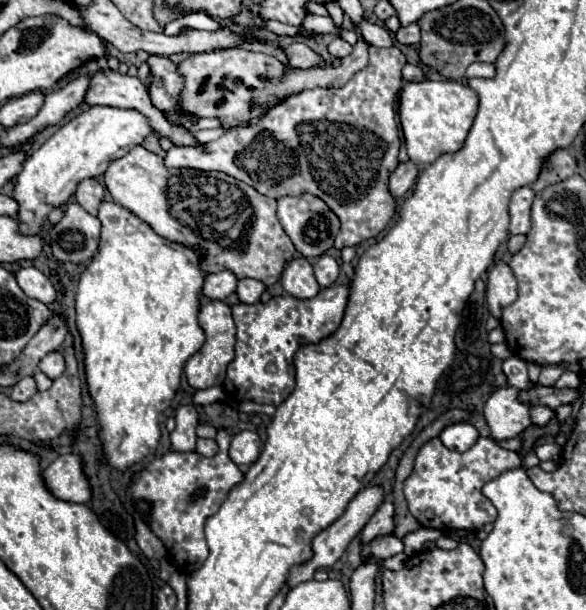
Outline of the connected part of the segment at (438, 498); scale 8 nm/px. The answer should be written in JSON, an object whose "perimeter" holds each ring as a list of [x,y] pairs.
{"perimeter":[[[479,437],[477,443],[465,451],[447,449],[441,439],[431,439],[419,449],[415,459],[415,469],[411,477],[405,481],[405,497],[411,515],[423,525],[441,531],[449,529],[467,529],[479,531],[485,523],[493,523],[497,517],[497,509],[493,503],[483,497],[481,487],[495,479],[499,473],[521,467],[521,459],[517,453],[501,449],[495,441]]]}

